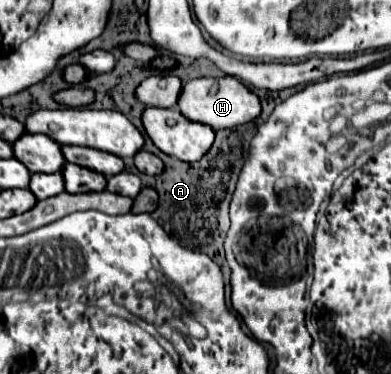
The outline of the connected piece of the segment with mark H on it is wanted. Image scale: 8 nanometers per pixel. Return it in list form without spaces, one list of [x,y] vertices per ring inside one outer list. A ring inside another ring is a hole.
[[[232,76],[198,78],[184,84],[178,98],[178,108],[188,120],[208,124],[210,128],[220,130],[220,128],[234,128],[238,124],[246,124],[254,120],[260,114],[260,100],[252,90],[248,90],[240,80]]]

